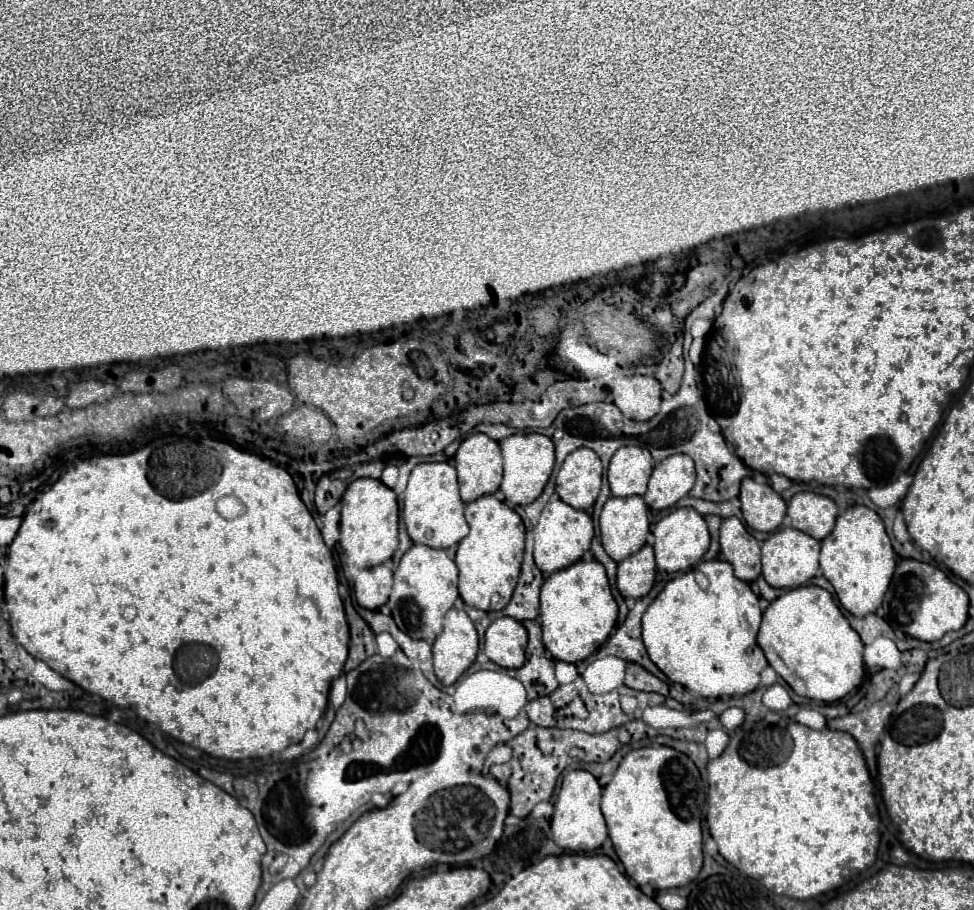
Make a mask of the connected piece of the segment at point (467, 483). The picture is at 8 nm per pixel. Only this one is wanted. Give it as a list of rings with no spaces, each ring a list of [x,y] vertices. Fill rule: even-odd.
[[[474,433],[460,443],[454,457],[460,497],[472,503],[484,495],[494,495],[502,481],[502,455],[496,441],[484,433]]]

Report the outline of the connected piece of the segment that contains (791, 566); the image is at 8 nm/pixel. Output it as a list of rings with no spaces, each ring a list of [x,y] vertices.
[[[792,527],[780,529],[780,533],[778,531],[772,533],[762,543],[762,575],[776,589],[804,585],[818,571],[818,555],[820,555],[820,543],[816,539],[812,539],[810,535],[806,535],[798,529],[792,529]]]

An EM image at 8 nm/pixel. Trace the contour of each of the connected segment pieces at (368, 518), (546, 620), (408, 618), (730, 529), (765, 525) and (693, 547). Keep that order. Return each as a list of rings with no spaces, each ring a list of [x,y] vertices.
[[[362,477],[356,479],[347,486],[340,501],[340,538],[334,546],[339,553],[340,566],[347,578],[348,566],[376,567],[388,559],[392,559],[396,547],[398,547],[398,505],[396,505],[396,493],[388,489],[384,483]]]
[[[578,561],[568,569],[552,573],[540,591],[540,617],[542,617],[542,633],[544,645],[550,649],[556,661],[578,663],[586,659],[590,653],[598,649],[598,645],[610,635],[618,619],[618,605],[611,593],[606,571],[598,561]]]
[[[414,543],[394,573],[394,589],[388,599],[392,619],[412,639],[434,641],[442,633],[442,621],[458,599],[458,567],[442,549]]]
[[[724,519],[720,529],[722,557],[734,567],[734,575],[746,583],[760,575],[760,545],[740,519]]]
[[[750,477],[742,481],[740,507],[744,521],[756,531],[774,531],[786,515],[784,499],[770,485],[756,483]]]
[[[678,507],[670,511],[656,527],[654,527],[654,553],[656,553],[656,567],[668,573],[688,571],[692,569],[702,555],[708,551],[708,527],[702,515],[694,507]]]

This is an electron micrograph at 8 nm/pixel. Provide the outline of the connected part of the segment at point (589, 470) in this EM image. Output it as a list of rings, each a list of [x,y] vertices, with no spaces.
[[[576,449],[560,465],[556,475],[556,493],[574,509],[590,509],[600,495],[602,463],[592,449]]]

